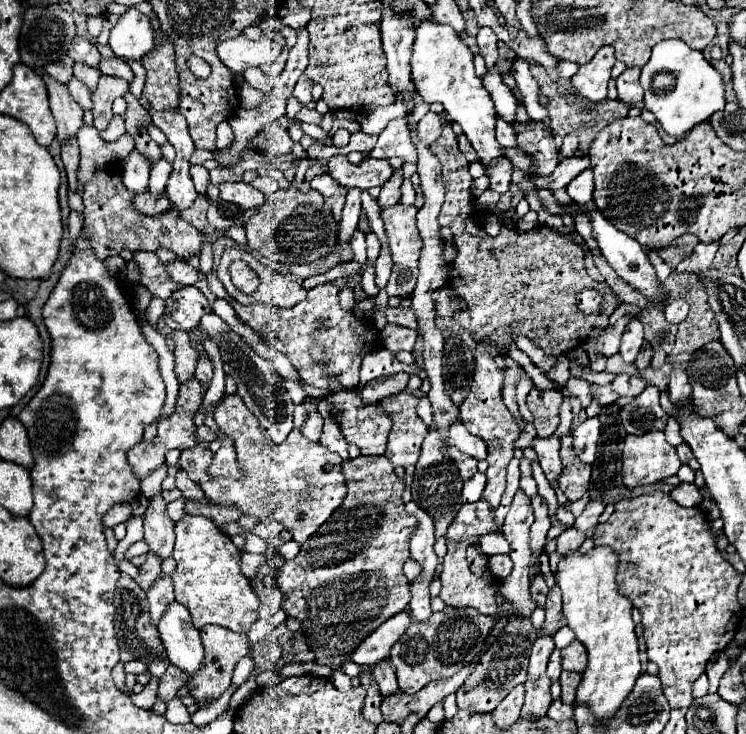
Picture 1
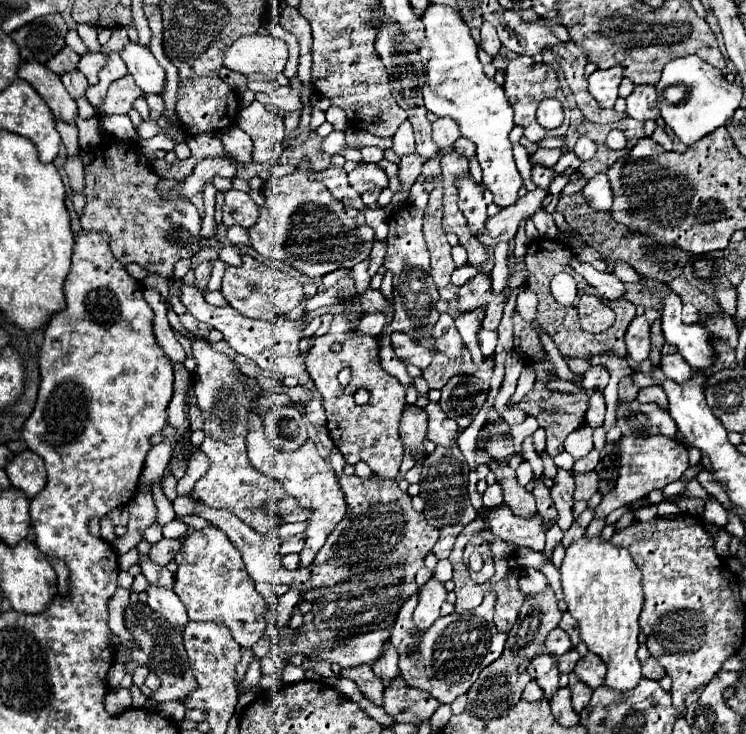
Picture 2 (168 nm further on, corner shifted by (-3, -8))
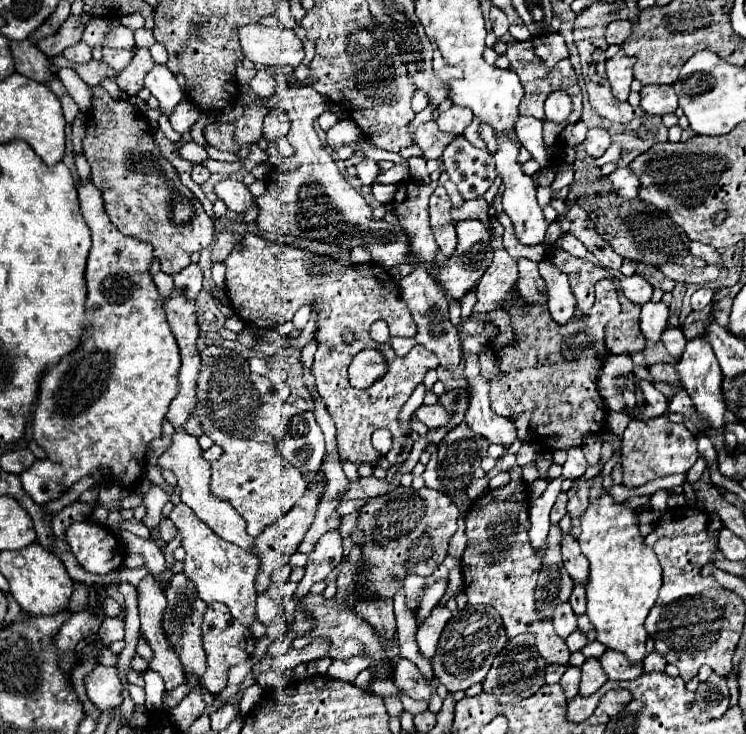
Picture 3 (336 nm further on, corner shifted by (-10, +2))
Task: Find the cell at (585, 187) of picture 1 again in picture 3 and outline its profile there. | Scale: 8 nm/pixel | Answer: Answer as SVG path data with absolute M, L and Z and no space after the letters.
M629 167L625 169L615 169L611 175L607 175L607 179L613 185L613 193L623 197L623 199L635 199L637 197L637 189L639 189L639 181L637 177L629 171Z

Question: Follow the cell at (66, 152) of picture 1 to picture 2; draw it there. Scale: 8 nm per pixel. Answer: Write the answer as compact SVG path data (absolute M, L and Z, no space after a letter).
M56 119L56 129L58 129L60 137L62 137L62 143L68 149L68 155L78 153L80 147L78 147L78 129L76 129L76 125L74 123L64 123L64 121Z

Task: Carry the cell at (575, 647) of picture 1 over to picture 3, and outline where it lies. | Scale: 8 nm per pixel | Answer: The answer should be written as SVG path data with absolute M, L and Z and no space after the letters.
M607 649L601 657L599 657L599 663L603 667L603 671L607 673L607 677L611 681L623 681L623 679L635 679L639 677L639 673L643 673L643 665L631 665L623 653L619 651L611 651Z

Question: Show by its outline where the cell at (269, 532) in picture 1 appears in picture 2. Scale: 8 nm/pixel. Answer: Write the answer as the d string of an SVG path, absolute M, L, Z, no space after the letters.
M304 533L286 539L286 541L282 543L282 553L286 553L286 555L290 555L290 553L300 553L302 547L304 547L304 539L306 539Z

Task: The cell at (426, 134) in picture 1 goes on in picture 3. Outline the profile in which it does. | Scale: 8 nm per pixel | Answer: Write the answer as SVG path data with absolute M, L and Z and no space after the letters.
M453 105L449 111L445 111L437 117L439 129L445 133L453 133L453 135L461 135L471 125L471 121L473 121L471 109L457 107L457 105Z

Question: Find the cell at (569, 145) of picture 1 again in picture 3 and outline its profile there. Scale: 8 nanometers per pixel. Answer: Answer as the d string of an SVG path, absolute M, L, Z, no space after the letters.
M595 127L595 129L587 131L587 137L585 137L583 145L585 145L585 151L591 157L599 157L599 155L603 155L607 151L607 147L611 145L611 139L609 139L609 133L605 129Z

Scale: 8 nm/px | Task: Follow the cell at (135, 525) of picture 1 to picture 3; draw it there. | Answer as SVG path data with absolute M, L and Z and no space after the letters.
M183 573L173 575L171 593L167 593L167 609L163 613L161 627L163 627L167 641L171 643L171 649L175 651L175 655L179 657L179 661L183 665L183 673L187 677L195 675L197 679L201 679L205 673L205 651L201 647L201 621L203 621L205 609L207 609L207 605L203 601L199 601L199 595L195 593L195 587L191 585L191 581L187 581L187 577L183 577Z

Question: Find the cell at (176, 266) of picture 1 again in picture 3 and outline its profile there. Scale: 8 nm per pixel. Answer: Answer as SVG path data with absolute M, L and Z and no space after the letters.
M229 231L219 233L219 235L217 235L217 243L215 243L213 249L211 249L211 261L213 261L213 263L223 263L223 261L227 259L227 255L231 253L233 243L235 243L237 237L239 237L239 235L229 233Z

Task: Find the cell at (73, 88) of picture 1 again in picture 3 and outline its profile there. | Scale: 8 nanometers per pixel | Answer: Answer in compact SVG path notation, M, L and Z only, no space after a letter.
M73 45L71 49L65 49L63 51L63 57L69 61L69 63L87 63L91 61L91 47L89 45Z

